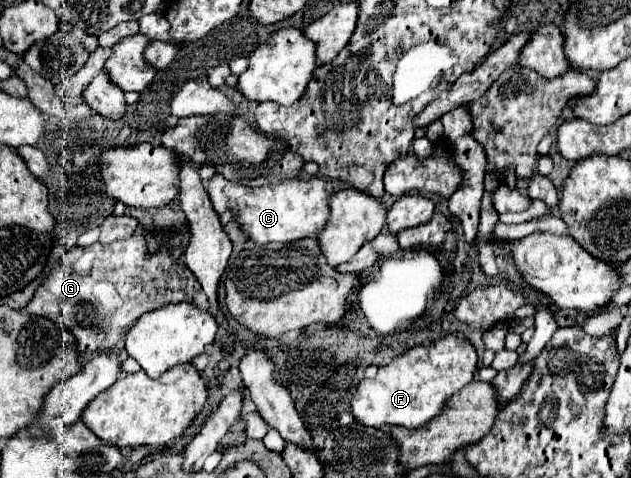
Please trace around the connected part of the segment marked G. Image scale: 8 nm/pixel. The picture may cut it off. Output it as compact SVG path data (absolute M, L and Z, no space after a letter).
M138 226L128 240L108 246L96 242L88 248L76 246L68 250L62 260L42 278L40 288L36 288L24 312L48 318L58 326L64 326L64 330L72 330L76 350L80 358L86 360L86 354L90 356L112 350L142 314L166 304L192 302L194 294L200 290L196 276L182 260L172 262L166 248L154 256L148 256L148 236L150 230Z

